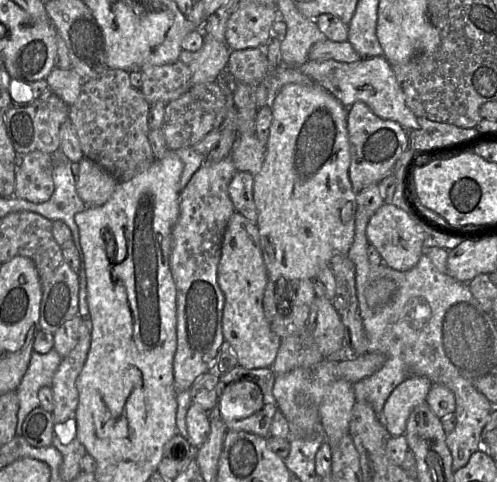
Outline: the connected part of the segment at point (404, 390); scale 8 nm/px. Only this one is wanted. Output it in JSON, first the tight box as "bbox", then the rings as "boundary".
{"bbox":[381,376,432,436],"boundary":[[[412,376],[403,381],[393,390],[386,401],[381,414],[381,421],[390,436],[405,435],[407,420],[410,413],[416,406],[426,402],[426,397],[432,384],[430,379],[426,377]]]}

